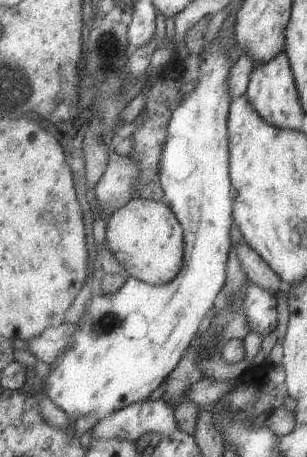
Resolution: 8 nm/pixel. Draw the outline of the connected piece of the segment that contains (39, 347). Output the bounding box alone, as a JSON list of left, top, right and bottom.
[26,322,76,364]

